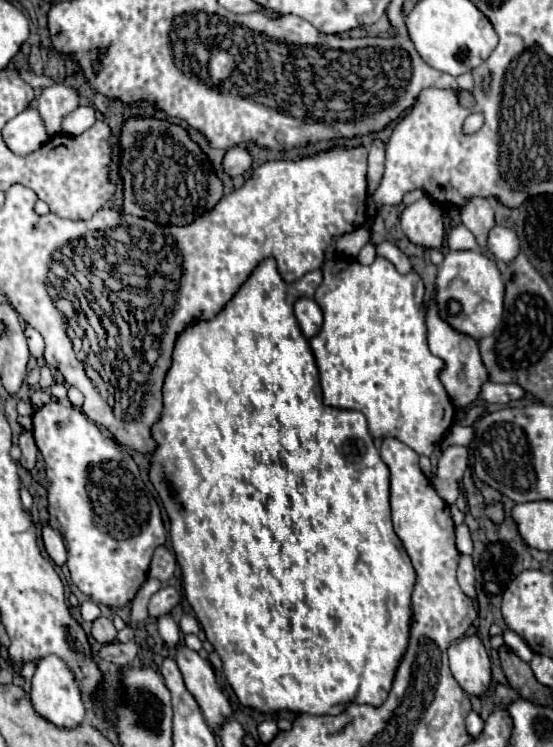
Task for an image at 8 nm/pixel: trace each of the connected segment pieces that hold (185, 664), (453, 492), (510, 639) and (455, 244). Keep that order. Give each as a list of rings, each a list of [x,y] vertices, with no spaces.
[[[185,645],[177,647],[175,661],[177,661],[177,665],[183,673],[187,689],[191,691],[191,695],[199,703],[207,725],[213,731],[219,731],[219,727],[225,721],[231,719],[233,711],[231,711],[231,705],[229,705],[227,697],[223,695],[223,691],[217,685],[211,663],[201,659],[197,655],[197,651],[187,649]]]
[[[449,445],[441,451],[437,471],[431,479],[435,491],[441,499],[445,499],[449,505],[453,505],[461,493],[459,483],[467,469],[467,449],[461,445]]]
[[[505,631],[503,633],[503,639],[505,639],[505,645],[511,649],[511,651],[515,651],[523,661],[531,661],[531,657],[533,657],[533,651],[529,649],[529,645],[519,637],[519,635],[515,635],[513,631]]]
[[[459,223],[447,233],[447,245],[449,249],[477,249],[479,247],[473,233],[463,223]]]

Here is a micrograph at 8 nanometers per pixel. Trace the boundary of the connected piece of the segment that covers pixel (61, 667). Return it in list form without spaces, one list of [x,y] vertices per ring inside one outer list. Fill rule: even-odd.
[[[47,655],[45,659],[39,661],[37,671],[31,679],[31,701],[33,701],[33,707],[39,715],[43,715],[45,719],[49,719],[51,723],[55,723],[59,727],[71,729],[71,727],[83,723],[85,707],[81,701],[79,681],[75,679],[71,667],[57,655]]]

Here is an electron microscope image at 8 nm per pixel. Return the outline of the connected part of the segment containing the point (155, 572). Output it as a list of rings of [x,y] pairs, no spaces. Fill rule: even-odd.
[[[157,547],[151,567],[149,567],[149,577],[167,581],[175,573],[175,567],[177,567],[177,561],[175,561],[173,553],[167,547]]]

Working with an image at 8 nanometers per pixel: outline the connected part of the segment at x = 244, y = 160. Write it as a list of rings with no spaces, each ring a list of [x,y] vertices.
[[[237,145],[237,147],[229,149],[227,155],[223,157],[223,169],[231,177],[247,173],[251,169],[251,163],[253,163],[253,157],[245,145]]]

